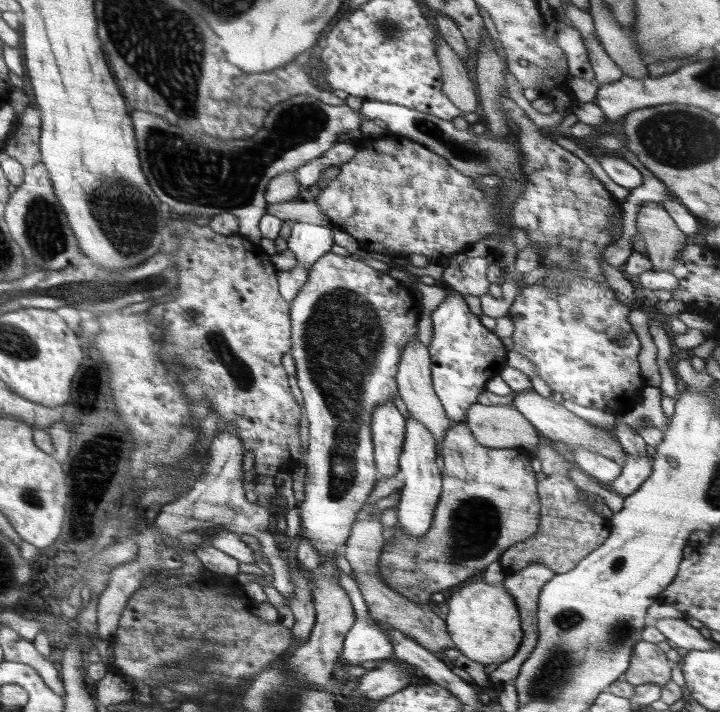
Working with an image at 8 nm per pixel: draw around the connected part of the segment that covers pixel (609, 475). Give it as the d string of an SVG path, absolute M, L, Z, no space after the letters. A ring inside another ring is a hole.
M573 448L571 451L574 456L574 464L578 465L578 469L589 474L602 485L616 479L622 471L622 467L616 461L589 452L587 449Z

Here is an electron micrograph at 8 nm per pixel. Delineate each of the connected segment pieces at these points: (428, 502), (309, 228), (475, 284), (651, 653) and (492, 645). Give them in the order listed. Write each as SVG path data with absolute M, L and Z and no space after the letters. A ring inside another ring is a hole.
M412 414L405 420L404 446L399 459L400 472L404 475L405 482L400 492L397 505L398 522L404 532L412 538L420 538L428 532L434 510L442 492L442 474L436 465L438 444L432 438L432 434L420 424Z
M294 222L291 225L287 248L294 253L297 264L304 270L310 270L312 264L324 254L331 252L333 244L332 227Z
M482 254L478 258L467 258L463 265L446 266L443 271L443 280L447 286L454 291L462 293L464 296L482 297L489 292L486 271L488 270L487 254Z
M641 640L635 644L632 659L622 679L633 687L642 684L667 685L672 679L674 664L665 653L652 642Z
M484 579L465 583L447 601L449 612L444 616L446 628L455 648L482 665L505 663L517 654L522 642L522 621L512 593L504 585L488 584Z

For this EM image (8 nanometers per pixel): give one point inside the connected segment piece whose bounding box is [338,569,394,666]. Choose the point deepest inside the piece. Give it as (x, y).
(365, 642)

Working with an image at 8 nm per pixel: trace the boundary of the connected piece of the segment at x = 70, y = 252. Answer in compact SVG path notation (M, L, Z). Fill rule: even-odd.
M27 106L18 120L13 140L6 142L4 152L18 160L24 167L24 181L12 194L11 202L7 205L7 226L15 242L23 248L24 259L32 266L43 270L62 270L74 265L84 265L91 262L82 250L78 248L75 235L68 224L68 218L57 203L49 173L42 162L40 154L41 135L40 111Z

